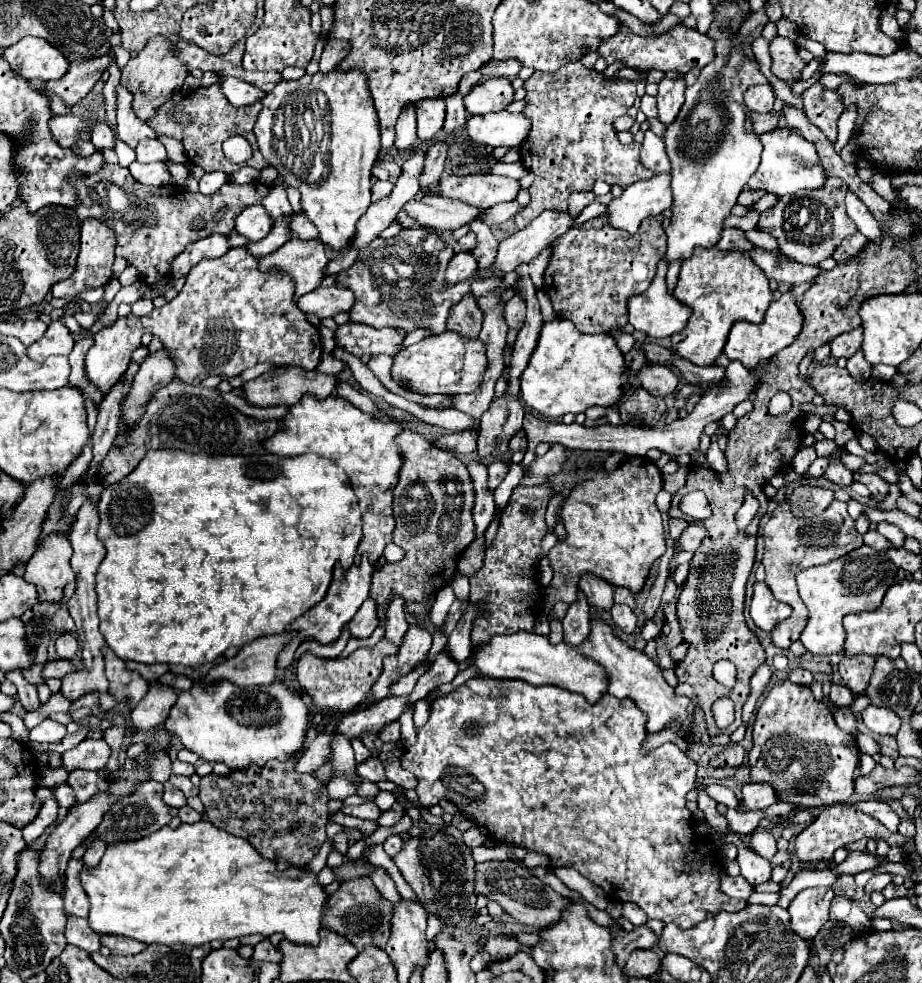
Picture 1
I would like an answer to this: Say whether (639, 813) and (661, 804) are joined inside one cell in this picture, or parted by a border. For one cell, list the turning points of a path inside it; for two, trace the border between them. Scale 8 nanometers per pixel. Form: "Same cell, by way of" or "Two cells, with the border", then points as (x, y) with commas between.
Same cell, by way of (650, 805)

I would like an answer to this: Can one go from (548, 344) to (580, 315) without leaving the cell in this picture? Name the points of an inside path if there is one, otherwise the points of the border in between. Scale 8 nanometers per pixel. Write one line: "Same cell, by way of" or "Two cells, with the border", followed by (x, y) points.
Two cells, with the border (556, 316), (569, 319), (579, 331), (586, 334), (608, 333)

